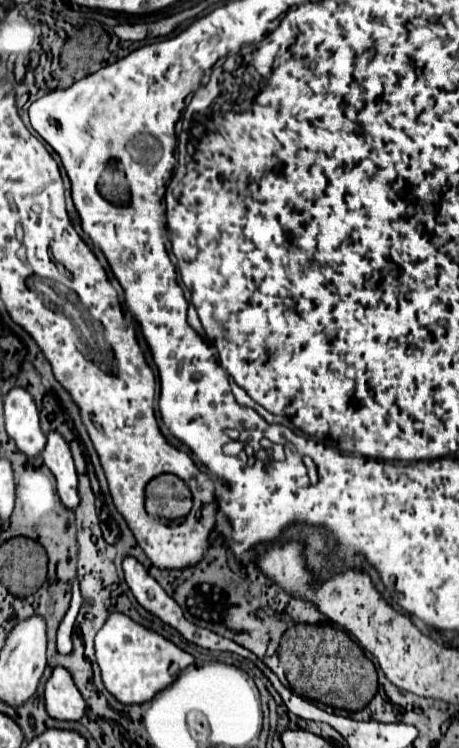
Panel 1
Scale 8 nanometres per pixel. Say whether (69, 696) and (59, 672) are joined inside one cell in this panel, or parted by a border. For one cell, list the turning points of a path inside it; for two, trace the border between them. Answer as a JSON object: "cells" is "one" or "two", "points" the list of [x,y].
{"cells":"one","points":[[65,684]]}

